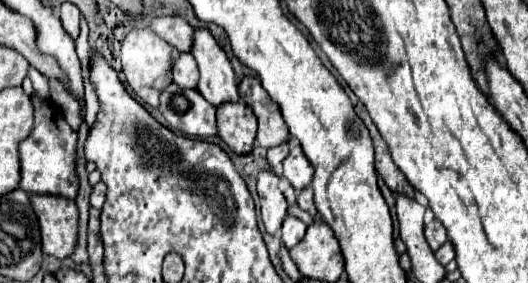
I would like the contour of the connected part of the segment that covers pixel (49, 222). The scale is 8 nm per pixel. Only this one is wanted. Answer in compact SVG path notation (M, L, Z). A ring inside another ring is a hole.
M30 196L32 208L36 212L42 250L56 258L66 258L74 252L76 234L78 234L78 210L74 202L60 196Z

